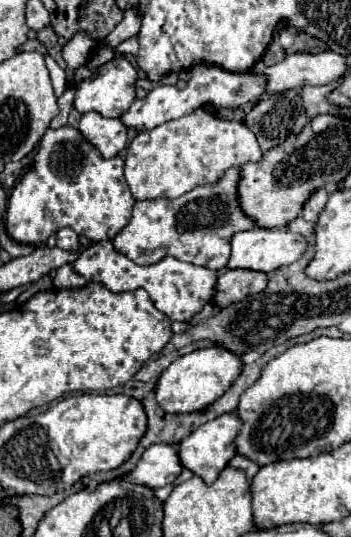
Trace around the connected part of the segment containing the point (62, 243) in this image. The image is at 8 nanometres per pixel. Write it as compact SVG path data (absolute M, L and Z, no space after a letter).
M62 228L58 234L56 234L56 238L58 238L58 242L56 242L56 246L58 248L64 248L64 250L74 250L74 248L78 248L78 234L72 230L72 228Z

